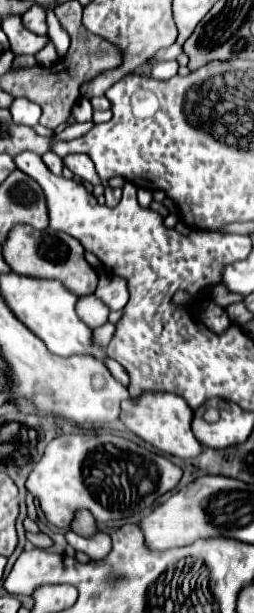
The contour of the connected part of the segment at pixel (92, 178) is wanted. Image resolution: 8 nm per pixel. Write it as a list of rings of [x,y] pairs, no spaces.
[[[71,153],[71,155],[65,155],[65,157],[63,157],[63,163],[65,163],[65,167],[69,167],[77,177],[89,181],[91,185],[99,185],[99,183],[101,183],[101,179],[99,179],[99,175],[97,175],[97,171],[95,171],[95,165],[93,165],[93,161],[89,159],[89,155],[85,155],[85,153]]]

